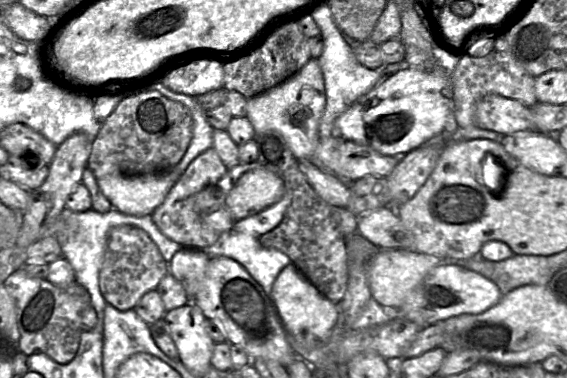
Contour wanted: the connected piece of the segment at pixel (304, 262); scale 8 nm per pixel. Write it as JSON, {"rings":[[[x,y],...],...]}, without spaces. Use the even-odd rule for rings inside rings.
{"rings":[[[274,130],[256,133],[259,164],[278,174],[284,181],[286,193],[290,194],[290,205],[281,221],[271,231],[258,237],[264,248],[285,253],[303,275],[332,302],[338,304],[344,297],[348,282],[347,242],[357,231],[358,219],[347,208],[328,204],[309,184],[299,168],[299,160],[294,156],[283,136]]]}

